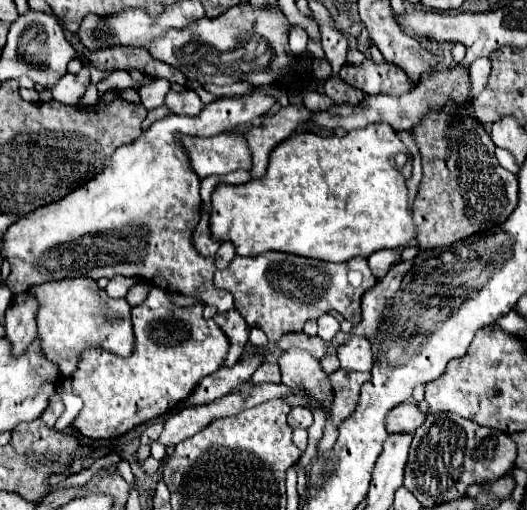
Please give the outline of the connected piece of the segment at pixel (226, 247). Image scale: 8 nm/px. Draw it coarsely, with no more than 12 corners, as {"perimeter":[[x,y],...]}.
{"perimeter":[[229,240],[221,242],[217,268],[227,268],[235,256],[235,246]]}

